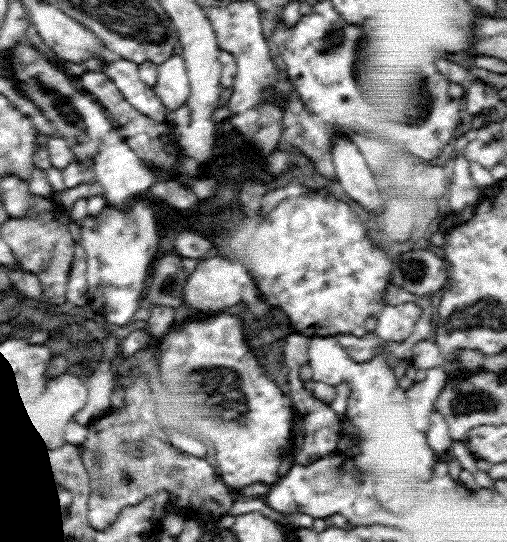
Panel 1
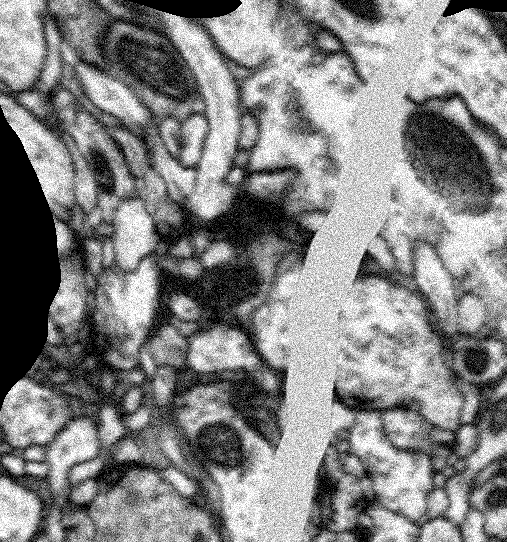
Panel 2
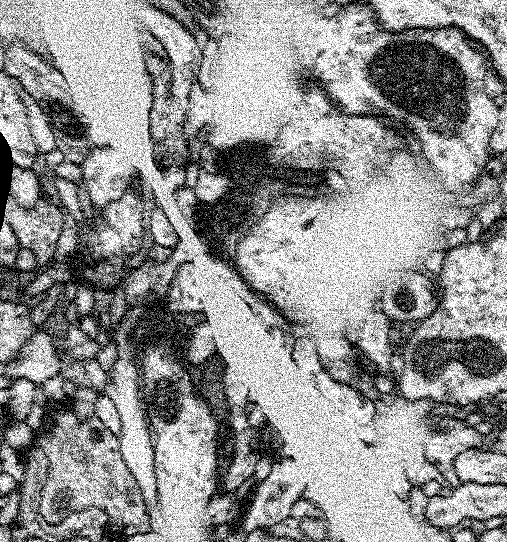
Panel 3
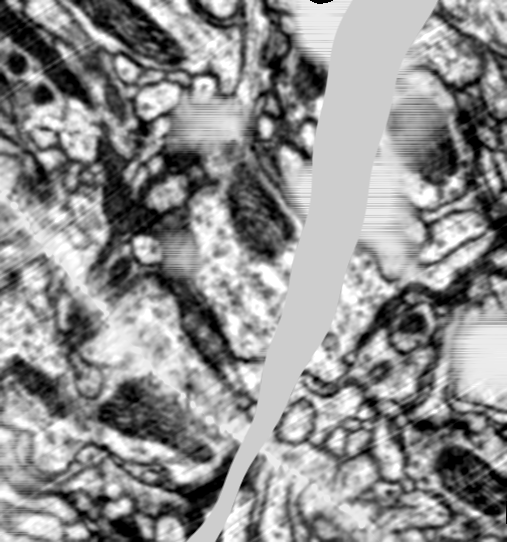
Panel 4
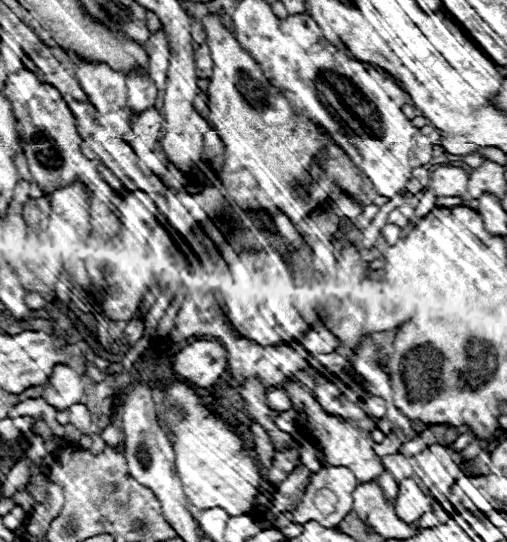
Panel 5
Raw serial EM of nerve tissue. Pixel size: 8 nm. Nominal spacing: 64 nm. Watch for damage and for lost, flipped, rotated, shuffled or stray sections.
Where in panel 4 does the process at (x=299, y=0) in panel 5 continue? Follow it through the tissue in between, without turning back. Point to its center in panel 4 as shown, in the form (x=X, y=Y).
(x=287, y=24)

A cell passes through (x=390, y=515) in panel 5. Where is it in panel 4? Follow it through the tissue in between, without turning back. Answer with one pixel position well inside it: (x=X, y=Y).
(x=354, y=476)

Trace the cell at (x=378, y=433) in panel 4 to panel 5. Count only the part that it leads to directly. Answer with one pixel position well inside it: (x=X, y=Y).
(x=412, y=501)

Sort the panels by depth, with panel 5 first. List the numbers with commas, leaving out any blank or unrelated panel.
5, 3, 2, 1, 4

